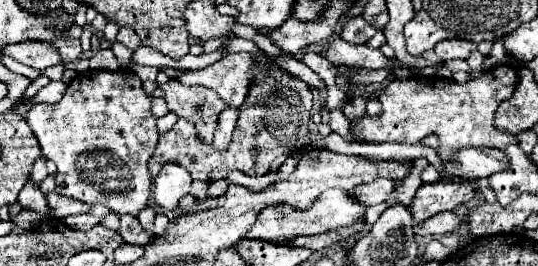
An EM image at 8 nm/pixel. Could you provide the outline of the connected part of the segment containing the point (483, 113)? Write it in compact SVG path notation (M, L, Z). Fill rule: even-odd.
M499 65L465 85L435 75L396 79L383 93L379 93L381 113L375 117L365 113L351 121L349 129L353 139L359 143L419 143L423 137L435 133L441 139L437 153L443 161L447 161L447 157L463 145L491 145L495 149L507 149L507 145L515 145L517 141L513 135L493 127L493 115L501 101L513 95L515 83L517 71L507 65Z

